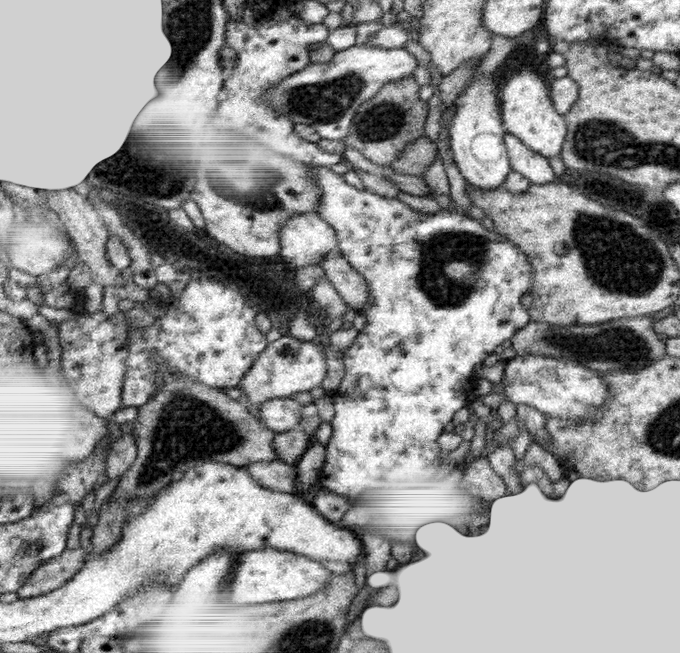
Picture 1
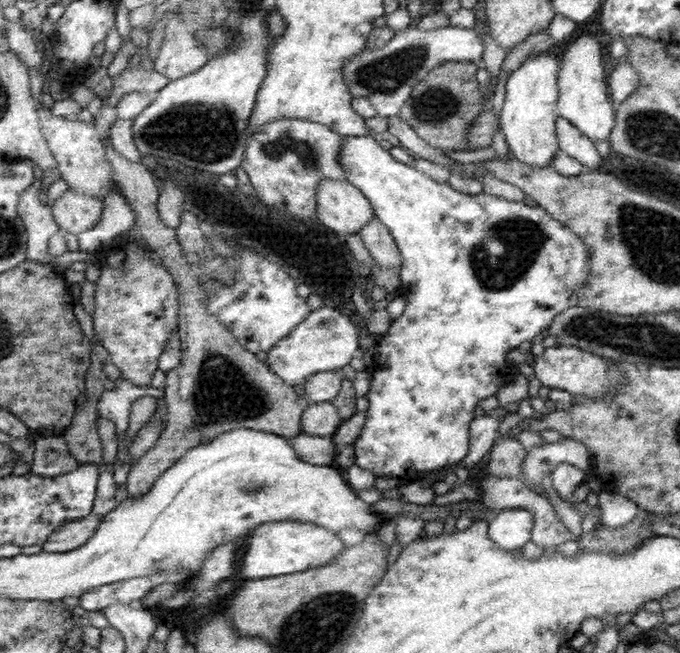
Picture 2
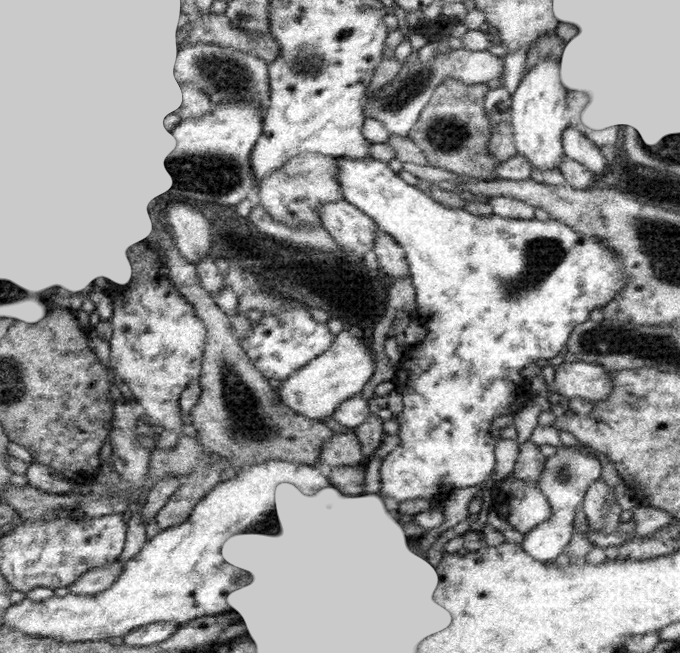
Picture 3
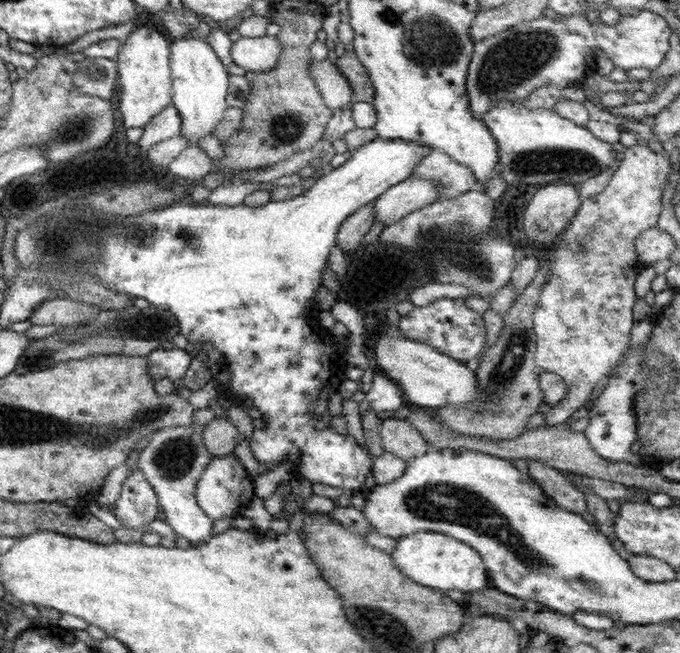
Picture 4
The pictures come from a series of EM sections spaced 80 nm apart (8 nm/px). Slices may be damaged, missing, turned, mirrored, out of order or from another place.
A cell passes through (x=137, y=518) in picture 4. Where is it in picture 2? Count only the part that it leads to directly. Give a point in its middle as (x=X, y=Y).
(x=567, y=482)

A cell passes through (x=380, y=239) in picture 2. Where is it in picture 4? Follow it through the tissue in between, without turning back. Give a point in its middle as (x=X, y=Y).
(x=350, y=235)

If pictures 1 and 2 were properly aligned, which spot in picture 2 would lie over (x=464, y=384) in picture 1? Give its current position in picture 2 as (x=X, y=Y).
(x=501, y=368)

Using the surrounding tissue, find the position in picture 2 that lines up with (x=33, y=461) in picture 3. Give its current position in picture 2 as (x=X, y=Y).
(x=7, y=417)

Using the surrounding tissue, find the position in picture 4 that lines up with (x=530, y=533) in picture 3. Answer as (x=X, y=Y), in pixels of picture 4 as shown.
(x=211, y=520)

